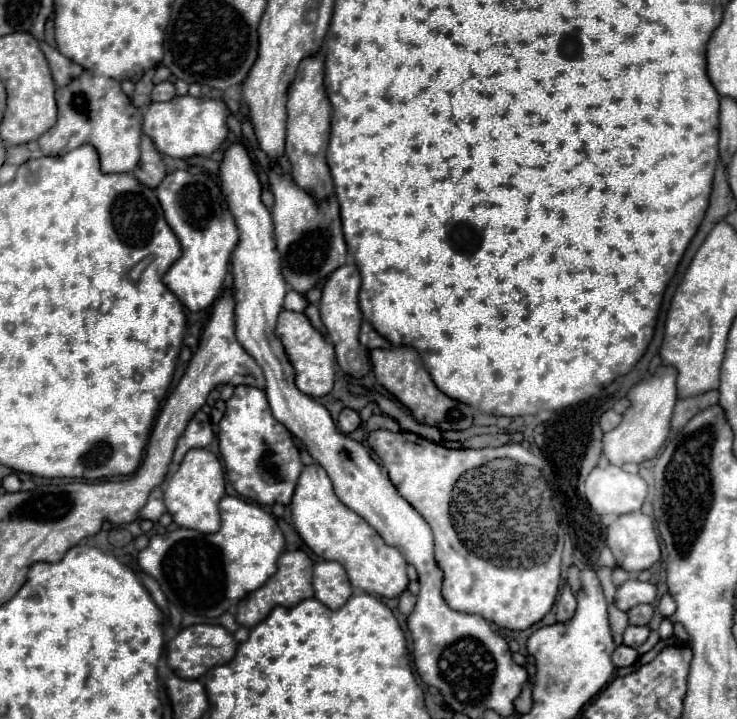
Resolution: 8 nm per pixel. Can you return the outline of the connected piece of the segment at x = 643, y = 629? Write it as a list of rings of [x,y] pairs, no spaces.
[[[629,626],[623,634],[623,644],[631,648],[639,648],[649,636],[649,626]]]

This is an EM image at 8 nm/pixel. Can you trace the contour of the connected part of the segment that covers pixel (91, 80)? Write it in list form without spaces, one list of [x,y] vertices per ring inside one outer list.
[[[83,72],[69,86],[59,88],[55,92],[57,100],[57,124],[45,132],[37,142],[45,156],[61,156],[83,144],[91,144],[99,152],[101,172],[105,174],[125,174],[137,166],[139,160],[139,142],[141,142],[141,112],[129,104],[129,98],[123,94],[121,84],[117,80],[109,80],[105,76],[93,76],[91,72]]]

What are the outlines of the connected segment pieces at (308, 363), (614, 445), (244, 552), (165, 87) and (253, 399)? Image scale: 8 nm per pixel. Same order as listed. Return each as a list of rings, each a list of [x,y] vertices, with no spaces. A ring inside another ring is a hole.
[[[281,310],[277,318],[275,336],[283,342],[283,348],[287,352],[287,358],[291,366],[295,368],[295,386],[313,398],[321,398],[331,392],[333,380],[335,380],[335,352],[331,342],[327,342],[307,320],[305,314]]]
[[[659,366],[659,370],[651,376],[635,384],[627,398],[631,400],[629,410],[623,414],[623,422],[603,436],[603,454],[605,458],[615,464],[623,466],[627,462],[641,464],[657,456],[661,446],[669,436],[669,420],[673,414],[673,406],[677,402],[677,388],[675,388],[675,368]]]
[[[225,496],[219,532],[201,538],[189,538],[185,528],[167,532],[163,538],[155,534],[149,538],[149,546],[137,554],[137,566],[159,582],[167,600],[177,608],[217,618],[273,576],[283,544],[285,538],[271,514],[237,496]]]
[[[169,80],[157,84],[153,88],[153,92],[151,92],[151,100],[153,102],[169,102],[173,96],[175,96],[175,86]]]
[[[237,386],[235,394],[227,400],[227,410],[218,428],[219,452],[225,462],[227,480],[237,494],[263,506],[277,502],[287,506],[295,494],[303,462],[291,432],[273,418],[265,392],[251,386]]]

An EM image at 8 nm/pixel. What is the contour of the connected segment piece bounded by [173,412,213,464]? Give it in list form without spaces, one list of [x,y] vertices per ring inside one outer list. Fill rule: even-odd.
[[[197,412],[193,416],[193,420],[189,422],[187,430],[183,432],[181,440],[177,442],[177,450],[173,454],[173,462],[179,464],[187,450],[191,450],[191,448],[205,448],[205,446],[211,444],[211,440],[213,440],[213,430],[211,430],[209,418],[207,418],[205,412]]]

